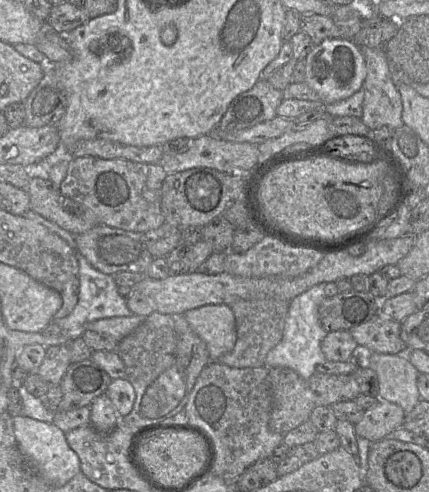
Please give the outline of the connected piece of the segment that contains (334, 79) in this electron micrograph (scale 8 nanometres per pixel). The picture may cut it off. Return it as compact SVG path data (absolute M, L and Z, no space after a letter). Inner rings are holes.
M327 38L313 46L305 58L304 82L318 95L324 104L346 99L359 91L366 76L364 56L351 39Z

